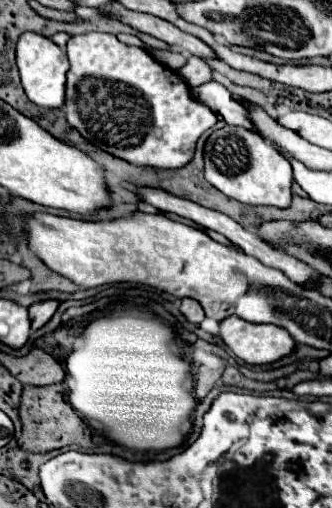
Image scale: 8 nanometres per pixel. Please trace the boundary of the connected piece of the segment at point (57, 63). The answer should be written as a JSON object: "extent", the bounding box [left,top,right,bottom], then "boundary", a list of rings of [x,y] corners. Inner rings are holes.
{"extent":[17,32,69,108],"boundary":[[[23,32],[17,40],[17,66],[21,74],[21,84],[31,102],[43,108],[61,108],[65,100],[65,74],[69,70],[67,54],[51,38],[37,32]]]}

